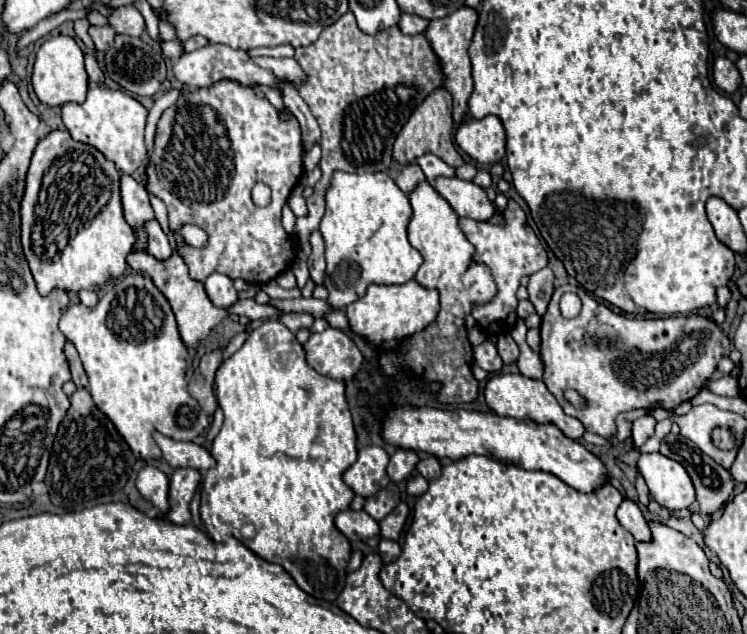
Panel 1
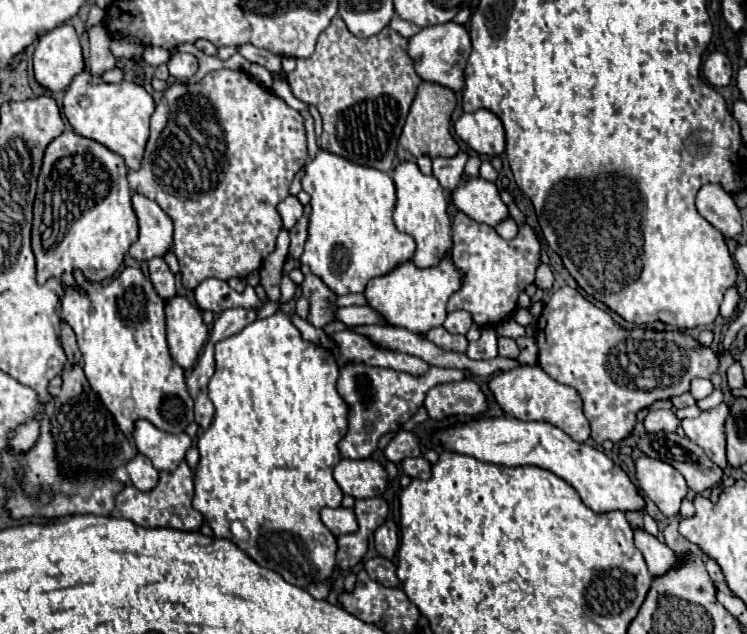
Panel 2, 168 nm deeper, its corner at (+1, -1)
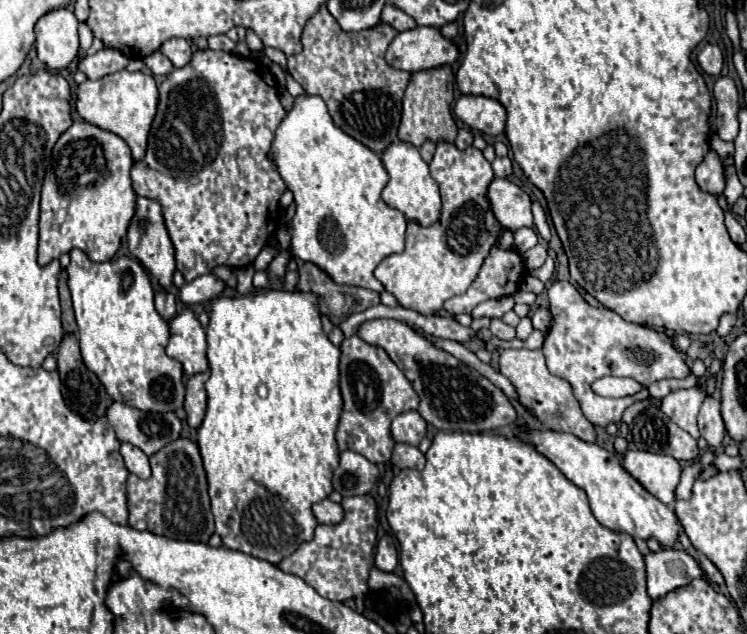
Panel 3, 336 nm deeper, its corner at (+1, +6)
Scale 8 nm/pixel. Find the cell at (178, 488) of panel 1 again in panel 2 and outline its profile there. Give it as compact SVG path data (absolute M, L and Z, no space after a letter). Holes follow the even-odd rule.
M182 462L174 472L160 472L160 482L150 492L140 492L132 484L126 484L124 490L116 496L116 506L120 508L122 516L132 520L144 528L176 528L184 532L194 532L202 524L202 514L192 508L194 496L194 482L192 470L186 462Z

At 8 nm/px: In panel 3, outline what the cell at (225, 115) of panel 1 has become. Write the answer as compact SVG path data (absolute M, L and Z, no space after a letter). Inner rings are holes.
M204 49L196 51L186 67L168 73L158 89L160 103L148 137L148 151L144 161L136 161L132 167L136 195L162 205L176 249L176 265L186 281L212 273L220 265L232 269L252 265L278 227L278 199L286 191L282 177L268 159L274 131L286 115L270 69L252 59Z

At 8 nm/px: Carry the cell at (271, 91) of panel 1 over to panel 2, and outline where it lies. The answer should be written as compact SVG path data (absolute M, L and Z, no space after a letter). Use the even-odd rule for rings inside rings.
M252 64L250 70L248 70L248 74L250 74L260 86L264 86L264 88L268 88L268 90L274 90L274 88L272 88L272 76L270 76L270 72L268 72L266 68L262 68L262 66L258 66L258 64Z

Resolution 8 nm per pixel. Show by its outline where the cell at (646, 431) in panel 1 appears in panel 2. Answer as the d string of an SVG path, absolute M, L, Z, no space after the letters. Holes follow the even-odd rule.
M656 410L656 412L648 412L648 416L644 418L644 430L648 434L656 434L656 432L674 432L678 428L680 420L674 416L674 410Z

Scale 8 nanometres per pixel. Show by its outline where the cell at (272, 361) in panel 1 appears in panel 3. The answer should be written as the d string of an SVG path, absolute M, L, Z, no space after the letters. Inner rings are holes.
M250 289L244 295L234 297L216 297L210 303L210 323L206 327L208 337L208 361L210 361L210 379L206 381L208 393L208 409L206 417L198 429L198 447L204 459L204 469L210 487L210 501L212 501L212 515L216 521L216 533L220 535L222 543L228 549L236 549L248 553L252 557L278 563L286 555L290 555L298 543L310 541L314 527L318 525L316 517L312 515L312 503L326 499L332 493L332 471L338 467L338 445L334 439L340 411L342 411L342 395L338 387L338 363L340 363L340 349L330 343L330 339L322 331L320 309L316 295L302 293L302 291L284 291L284 289Z

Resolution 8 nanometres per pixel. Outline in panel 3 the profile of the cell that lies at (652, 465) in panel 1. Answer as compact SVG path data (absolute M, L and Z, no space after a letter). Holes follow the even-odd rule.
M626 451L622 467L654 497L672 505L676 501L674 489L680 481L680 465L670 455L648 451Z

